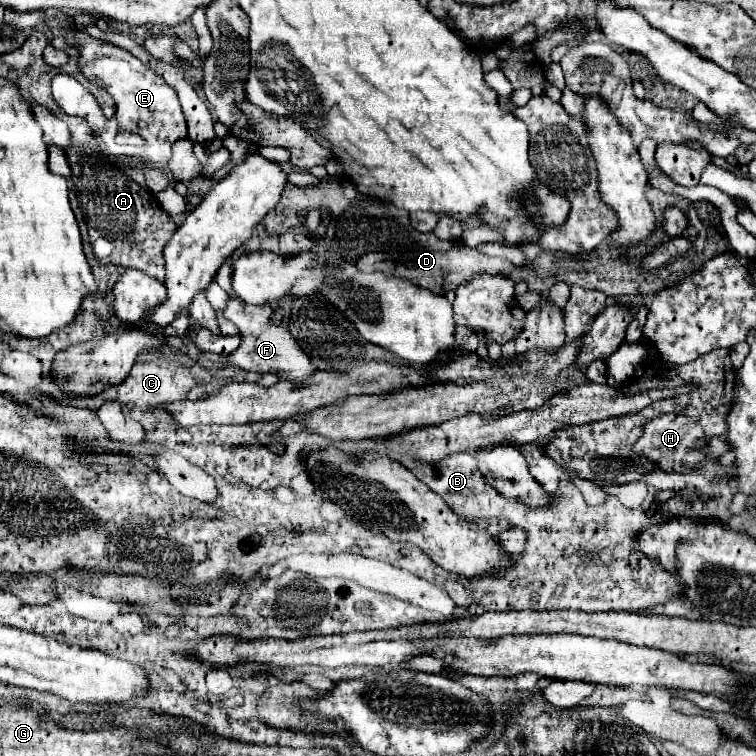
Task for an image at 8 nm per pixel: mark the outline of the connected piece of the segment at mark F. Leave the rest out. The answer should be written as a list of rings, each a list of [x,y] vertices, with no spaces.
[[[230,297],[224,307],[224,317],[232,321],[242,337],[240,346],[230,355],[230,361],[242,369],[254,371],[254,373],[278,373],[284,381],[304,381],[308,379],[316,369],[310,365],[308,355],[300,349],[296,339],[290,335],[288,327],[282,323],[272,321],[274,309],[270,305],[248,305],[244,301],[238,301],[236,297]]]

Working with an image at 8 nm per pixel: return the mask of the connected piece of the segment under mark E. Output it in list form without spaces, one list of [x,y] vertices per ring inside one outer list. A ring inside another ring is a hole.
[[[84,31],[76,35],[74,43],[78,45],[78,51],[80,51],[78,65],[80,65],[82,75],[96,87],[102,87],[106,93],[110,93],[112,99],[116,101],[116,113],[114,117],[108,119],[112,137],[116,137],[122,131],[142,135],[152,145],[152,163],[156,165],[168,163],[172,155],[172,145],[188,137],[186,119],[184,119],[178,93],[174,91],[174,87],[170,87],[162,75],[148,69],[132,53],[120,47],[114,47],[110,43],[92,39]]]

